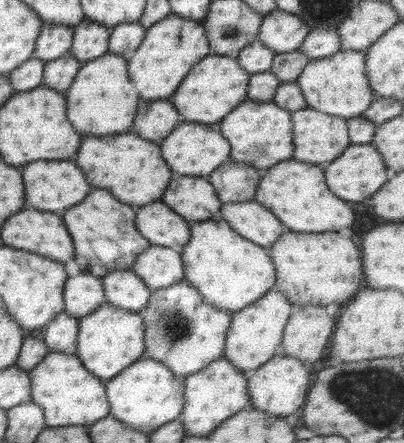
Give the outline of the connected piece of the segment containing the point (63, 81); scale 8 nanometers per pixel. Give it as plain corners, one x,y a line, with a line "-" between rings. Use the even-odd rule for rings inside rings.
68,53
45,64
41,84
44,87
50,87
52,90
64,93
70,88
80,69
81,64
78,59

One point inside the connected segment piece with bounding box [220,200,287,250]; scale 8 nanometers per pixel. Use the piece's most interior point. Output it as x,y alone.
255,222

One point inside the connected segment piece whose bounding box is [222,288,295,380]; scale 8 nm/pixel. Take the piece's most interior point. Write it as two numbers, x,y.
255,335

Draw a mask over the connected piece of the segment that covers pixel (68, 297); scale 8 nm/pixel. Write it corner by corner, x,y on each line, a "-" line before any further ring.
82,272
67,278
64,289
64,312
70,316
84,318
106,302
101,278

